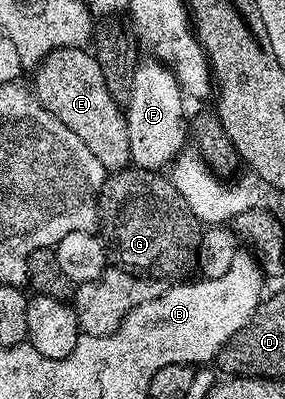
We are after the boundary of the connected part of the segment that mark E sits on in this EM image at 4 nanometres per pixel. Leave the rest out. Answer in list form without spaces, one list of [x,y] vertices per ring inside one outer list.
[[[86,48],[77,49],[54,49],[45,60],[34,70],[35,85],[33,92],[35,97],[69,131],[81,135],[81,143],[101,159],[101,167],[105,167],[108,173],[116,173],[118,169],[125,169],[131,165],[131,152],[129,151],[129,127],[127,126],[127,115],[124,106],[119,105],[109,93],[109,87],[105,85],[105,75],[101,75],[101,63],[97,63],[94,52]]]

